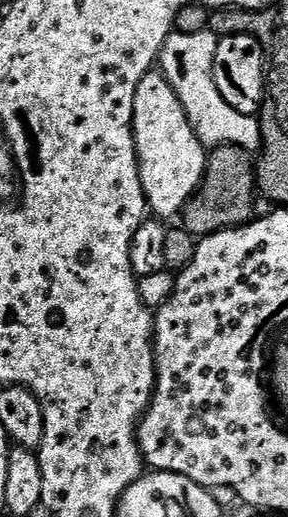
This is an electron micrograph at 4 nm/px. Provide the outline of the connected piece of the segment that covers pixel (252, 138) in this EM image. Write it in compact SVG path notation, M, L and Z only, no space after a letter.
M174 31L169 34L165 45L161 48L159 58L160 72L175 87L175 95L179 95L179 103L187 111L187 119L191 127L197 132L197 138L206 147L218 145L238 145L250 151L261 149L261 121L256 116L248 117L223 99L219 95L219 87L215 87L213 78L213 64L219 38L216 33L202 31L202 33L180 33Z

